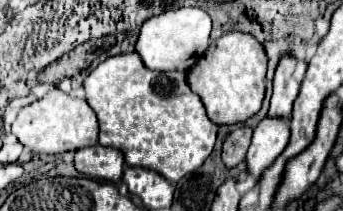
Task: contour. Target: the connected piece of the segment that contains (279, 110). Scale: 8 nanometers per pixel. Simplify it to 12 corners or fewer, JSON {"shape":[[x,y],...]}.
{"shape":[[287,53],[275,69],[269,115],[289,117],[299,83],[295,55]]}

